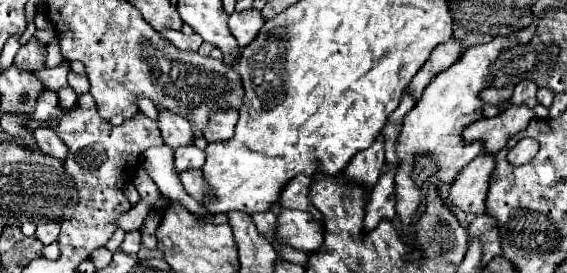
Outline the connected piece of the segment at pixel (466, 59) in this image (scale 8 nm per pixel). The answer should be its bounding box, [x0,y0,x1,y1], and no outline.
[395,20,537,234]

